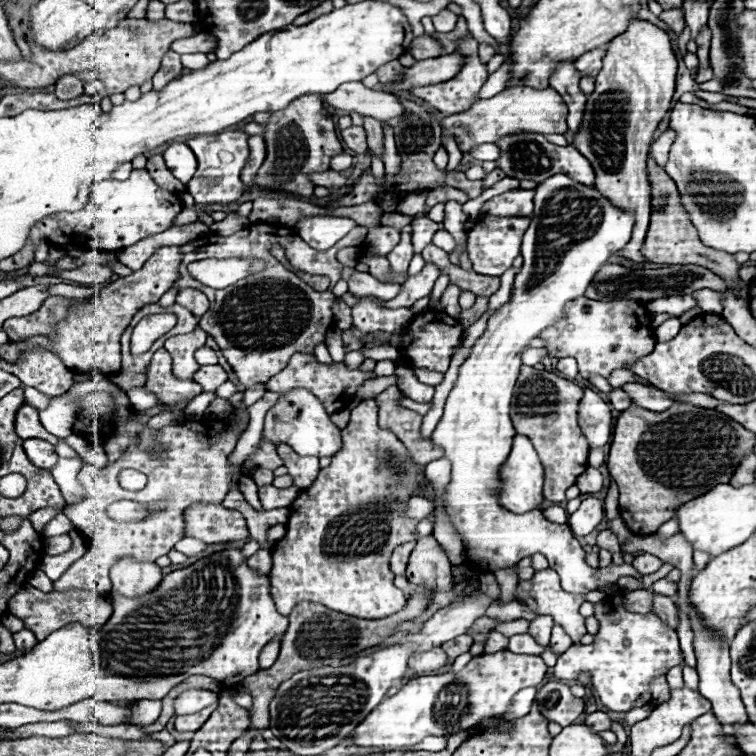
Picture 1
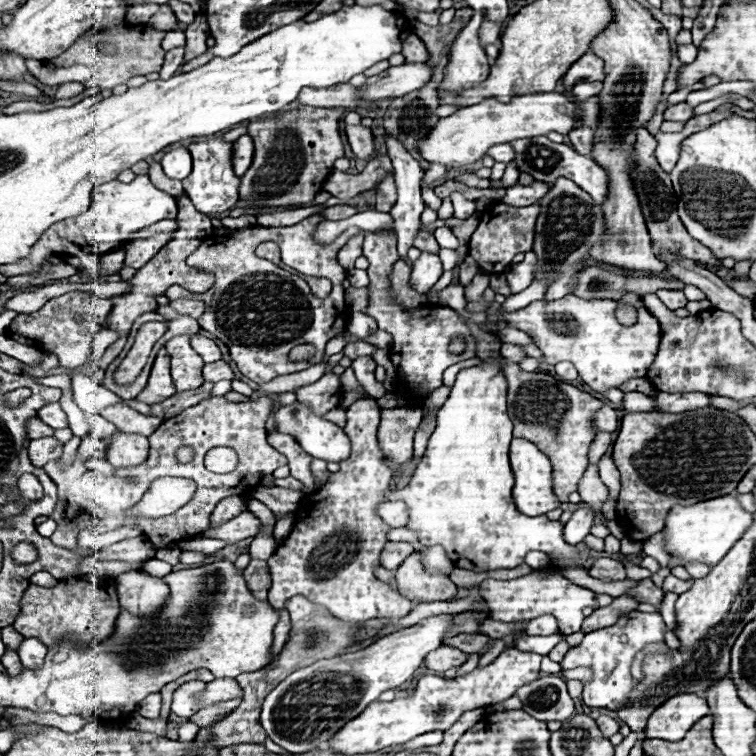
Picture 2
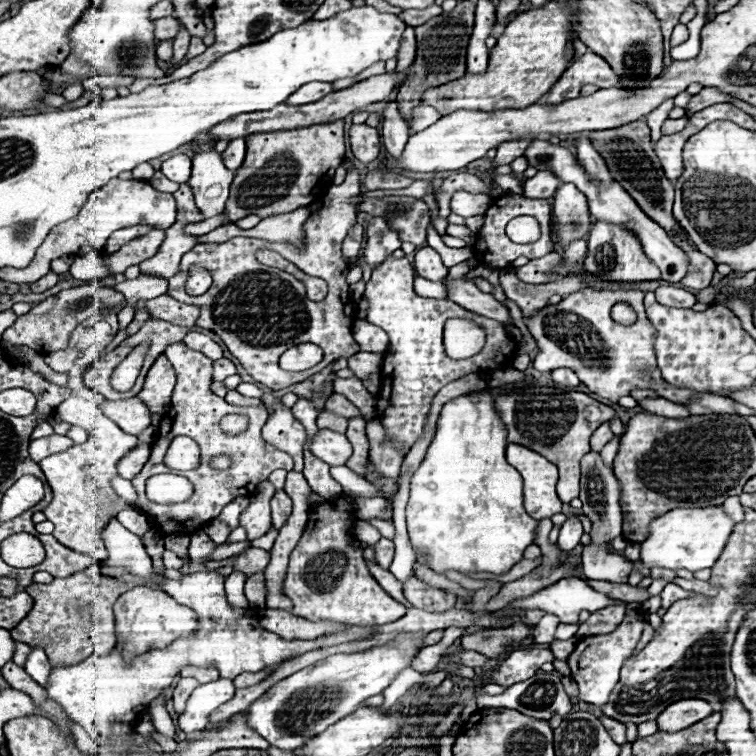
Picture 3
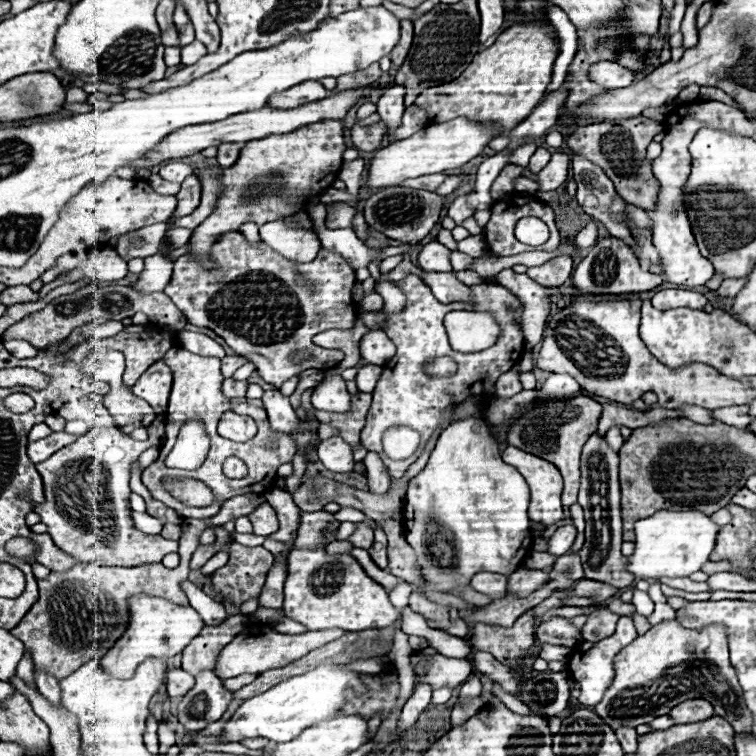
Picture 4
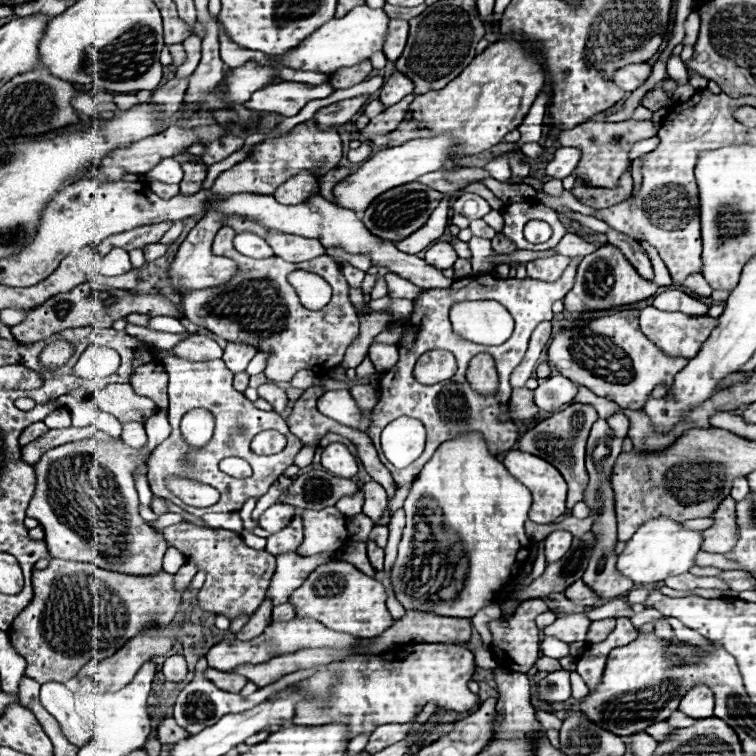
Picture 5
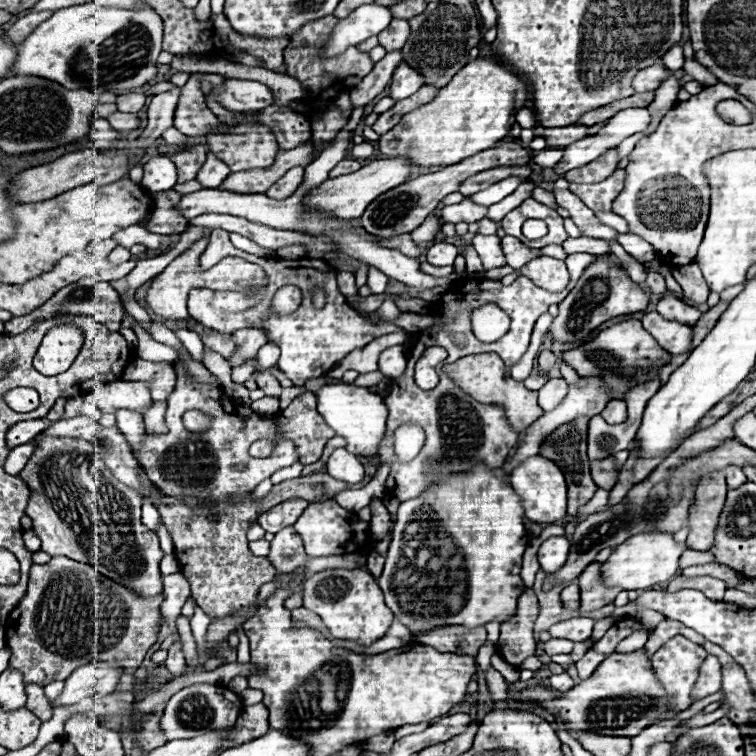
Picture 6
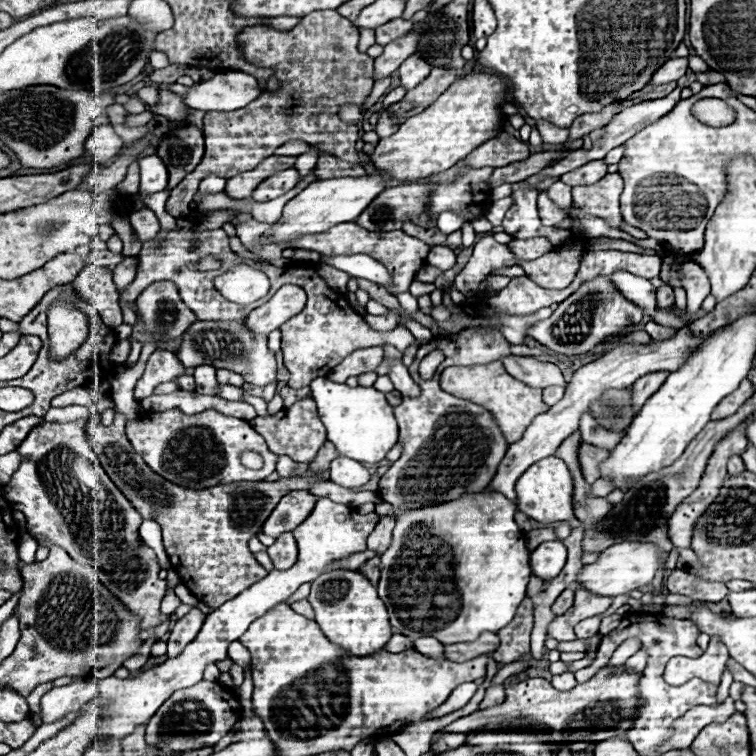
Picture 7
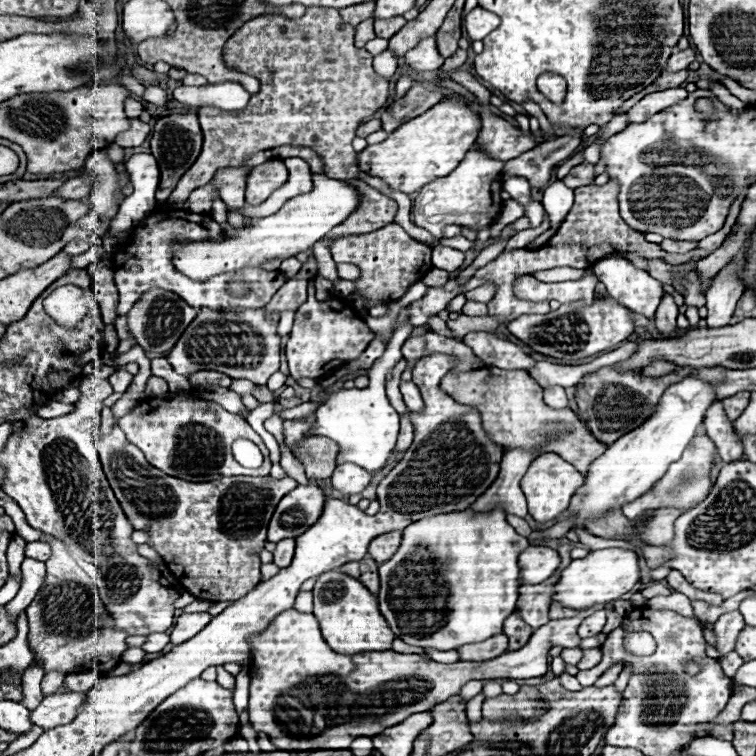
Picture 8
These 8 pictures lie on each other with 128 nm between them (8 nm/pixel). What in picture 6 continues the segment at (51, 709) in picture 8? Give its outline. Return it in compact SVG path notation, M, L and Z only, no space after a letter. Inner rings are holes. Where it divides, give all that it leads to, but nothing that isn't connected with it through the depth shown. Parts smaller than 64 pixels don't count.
M92 662L86 666L76 668L70 678L66 678L64 692L56 700L56 704L68 706L76 704L80 700L86 700L90 696L106 696L112 694L120 682L120 676L124 674L124 668L116 664L100 664Z

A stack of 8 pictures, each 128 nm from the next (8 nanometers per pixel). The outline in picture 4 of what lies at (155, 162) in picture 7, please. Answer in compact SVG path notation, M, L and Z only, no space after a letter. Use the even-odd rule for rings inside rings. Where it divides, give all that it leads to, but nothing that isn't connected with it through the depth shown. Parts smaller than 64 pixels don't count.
M170 162L170 164L162 166L158 174L160 174L164 180L170 180L170 182L182 182L184 178L192 176L194 170L192 170L190 164L184 164L184 162Z

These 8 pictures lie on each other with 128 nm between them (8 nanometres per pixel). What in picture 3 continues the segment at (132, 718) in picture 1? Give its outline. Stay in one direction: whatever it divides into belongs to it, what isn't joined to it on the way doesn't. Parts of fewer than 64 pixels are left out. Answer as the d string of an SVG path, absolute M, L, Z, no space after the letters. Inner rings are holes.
M154 704L154 706L148 708L148 712L150 712L152 722L154 722L154 726L156 726L158 732L162 732L162 734L174 734L174 722L172 722L170 714L166 712L164 704Z

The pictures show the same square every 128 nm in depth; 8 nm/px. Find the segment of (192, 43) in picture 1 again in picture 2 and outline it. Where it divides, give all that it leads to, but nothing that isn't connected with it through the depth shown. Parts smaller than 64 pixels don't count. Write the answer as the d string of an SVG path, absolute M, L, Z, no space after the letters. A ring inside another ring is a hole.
M168 32L166 38L162 40L162 48L164 48L164 50L182 48L182 46L186 46L186 36L184 36L184 32Z

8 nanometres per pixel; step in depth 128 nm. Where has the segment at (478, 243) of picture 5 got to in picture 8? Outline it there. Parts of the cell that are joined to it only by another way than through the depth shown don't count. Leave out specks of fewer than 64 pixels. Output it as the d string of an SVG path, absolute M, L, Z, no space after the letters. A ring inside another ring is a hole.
M608 180L604 186L596 186L596 184L590 184L590 186L584 186L584 188L576 188L574 194L576 194L576 200L574 200L574 206L572 210L568 212L566 220L562 222L562 226L558 228L558 232L540 248L540 250L526 250L526 248L518 248L518 250L512 250L512 252L502 252L496 256L496 260L488 262L486 266L478 268L474 272L474 276L462 286L458 284L458 280L448 280L448 284L444 288L430 288L428 294L418 300L418 302L412 302L408 308L404 308L400 312L400 322L402 320L412 320L414 326L422 326L428 322L428 318L432 314L438 314L440 310L446 308L446 304L458 296L458 294L464 294L468 290L474 290L486 282L496 282L496 296L488 302L488 310L490 310L490 316L500 316L500 326L506 328L512 320L520 318L522 314L548 314L550 312L550 306L546 302L522 302L522 300L516 300L514 298L514 292L512 292L512 286L514 286L514 280L518 276L524 276L524 274L532 274L532 272L538 272L538 270L552 270L552 268L562 268L562 266L570 266L570 268L590 268L588 264L594 264L596 260L600 258L606 258L606 256L612 256L612 254L618 254L618 252L634 252L638 256L644 256L650 260L650 276L664 282L664 284L670 284L670 264L664 264L660 260L662 254L666 254L658 244L652 244L644 238L642 232L638 230L632 230L622 218L620 218L620 212L618 212L618 182L616 180Z

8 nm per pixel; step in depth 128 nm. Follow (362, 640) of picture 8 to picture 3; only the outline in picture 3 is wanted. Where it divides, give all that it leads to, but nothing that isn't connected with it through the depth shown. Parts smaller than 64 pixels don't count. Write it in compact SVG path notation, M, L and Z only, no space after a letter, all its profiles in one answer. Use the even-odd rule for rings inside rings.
M340 494L314 504L308 514L306 530L290 554L282 586L282 592L294 602L294 614L312 622L332 620L350 626L382 626L400 620L406 614L406 606L382 590L368 572L362 546L354 546L358 540L354 534L358 520L354 500L346 500L346 494Z

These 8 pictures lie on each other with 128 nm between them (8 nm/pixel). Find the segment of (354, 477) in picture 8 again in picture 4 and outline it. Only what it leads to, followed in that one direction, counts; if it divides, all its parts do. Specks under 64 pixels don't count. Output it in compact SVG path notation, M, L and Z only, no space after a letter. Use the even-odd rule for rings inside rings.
M332 436L328 440L322 440L320 444L322 444L322 448L318 448L316 454L328 470L332 470L332 472L350 472L354 468L352 448L346 440L342 440L340 436Z

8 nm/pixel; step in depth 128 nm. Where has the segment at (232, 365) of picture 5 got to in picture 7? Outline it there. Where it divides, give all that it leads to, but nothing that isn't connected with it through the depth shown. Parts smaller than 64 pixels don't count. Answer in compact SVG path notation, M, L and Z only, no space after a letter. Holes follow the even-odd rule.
M286 284L264 306L250 312L244 324L248 332L268 336L272 330L280 328L284 320L290 320L292 316L302 312L304 304L306 304L304 290L296 284Z

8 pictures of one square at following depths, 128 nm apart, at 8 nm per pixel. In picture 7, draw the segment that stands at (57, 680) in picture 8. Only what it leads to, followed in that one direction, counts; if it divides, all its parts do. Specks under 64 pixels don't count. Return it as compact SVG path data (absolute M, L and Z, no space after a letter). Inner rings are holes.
M46 682L46 684L36 686L36 688L30 692L30 696L26 696L28 706L30 706L30 710L32 710L34 714L42 716L42 714L40 714L40 698L44 696L44 692L48 692L48 690L52 690L52 688L54 688L54 686L52 686L52 682Z

